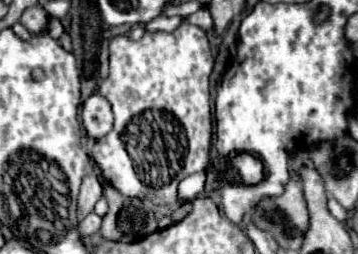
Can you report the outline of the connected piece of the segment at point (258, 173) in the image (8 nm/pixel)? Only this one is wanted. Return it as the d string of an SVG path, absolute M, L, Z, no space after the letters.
M239 153L235 157L229 157L227 169L233 171L237 181L241 181L245 185L257 185L265 177L263 163L257 157L253 157L251 153Z

